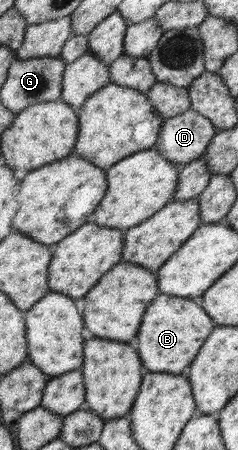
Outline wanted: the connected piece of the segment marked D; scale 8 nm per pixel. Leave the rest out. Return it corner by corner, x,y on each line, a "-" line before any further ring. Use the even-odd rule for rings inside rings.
188,109
164,119
154,149
178,166
200,159
217,133
210,119

